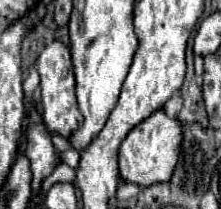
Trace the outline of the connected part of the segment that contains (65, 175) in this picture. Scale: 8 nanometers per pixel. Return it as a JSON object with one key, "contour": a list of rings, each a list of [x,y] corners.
{"contour":[[[60,163],[56,169],[54,169],[54,173],[50,175],[50,177],[46,177],[46,181],[42,183],[42,191],[46,193],[54,183],[58,183],[58,181],[74,181],[74,177],[76,177],[76,171],[72,169],[72,167],[68,167],[66,163]]]}

